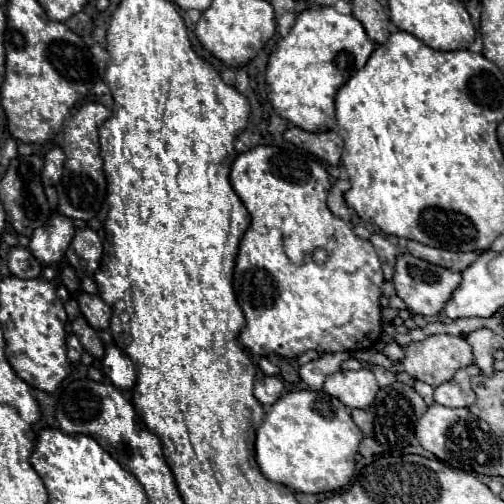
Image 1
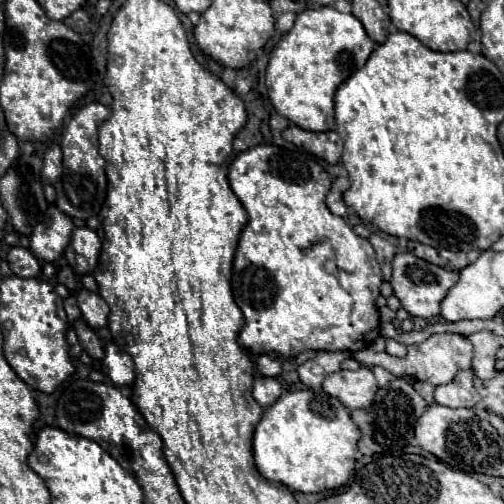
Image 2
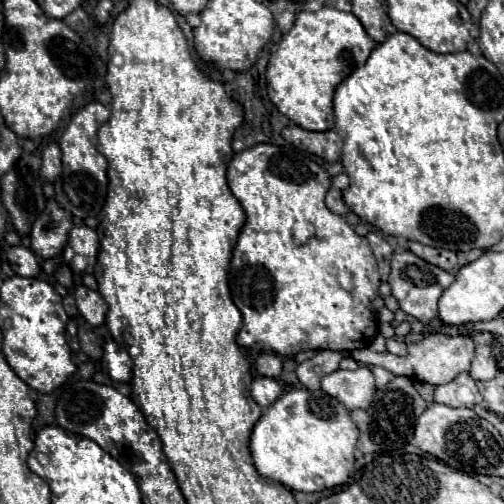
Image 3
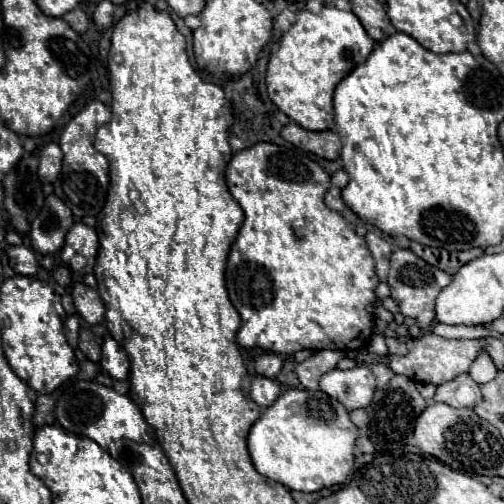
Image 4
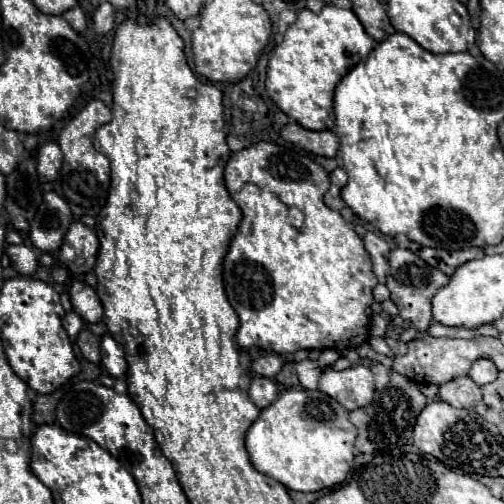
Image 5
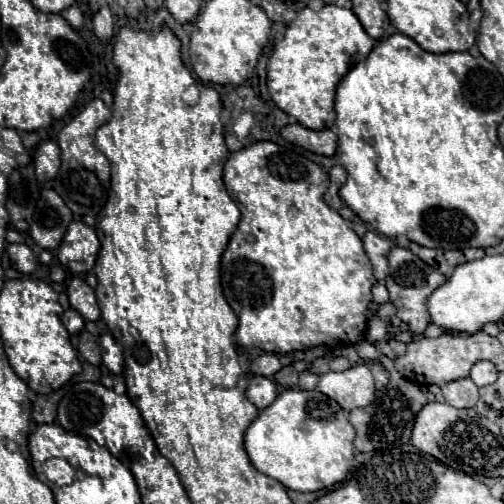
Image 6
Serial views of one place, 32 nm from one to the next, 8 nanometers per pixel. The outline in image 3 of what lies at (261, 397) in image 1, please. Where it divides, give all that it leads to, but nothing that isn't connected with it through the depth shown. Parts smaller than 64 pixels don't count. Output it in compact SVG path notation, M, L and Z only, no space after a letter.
M256 376L254 378L254 382L252 382L252 398L262 408L270 406L280 394L282 394L282 386L280 386L278 380L266 378L266 376Z

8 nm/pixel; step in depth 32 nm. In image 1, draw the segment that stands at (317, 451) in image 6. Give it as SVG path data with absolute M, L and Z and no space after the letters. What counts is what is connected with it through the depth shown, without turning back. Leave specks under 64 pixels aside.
M296 390L284 394L276 404L272 404L260 428L256 430L256 462L260 472L270 480L288 486L292 492L320 494L344 488L354 474L354 456L358 452L358 442L362 440L360 428L354 424L350 410L334 396L328 396L324 390Z

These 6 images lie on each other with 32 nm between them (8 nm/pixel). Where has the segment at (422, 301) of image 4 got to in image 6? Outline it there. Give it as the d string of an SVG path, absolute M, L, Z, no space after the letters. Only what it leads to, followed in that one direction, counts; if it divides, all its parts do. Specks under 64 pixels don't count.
M394 246L388 254L388 276L386 276L386 288L390 292L390 302L396 310L396 316L408 324L410 332L414 336L422 334L424 328L428 326L428 312L426 312L426 304L424 300L440 286L446 282L446 276L442 276L440 272L436 272L434 268L430 268L426 262L422 262L416 254L412 254L408 248L400 248Z

